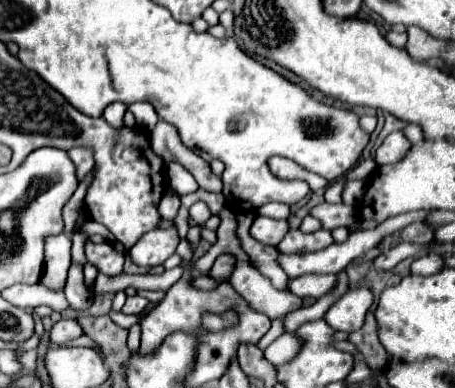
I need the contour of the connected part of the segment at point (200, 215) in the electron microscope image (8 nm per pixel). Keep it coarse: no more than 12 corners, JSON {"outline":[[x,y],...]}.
{"outline":[[205,203],[189,207],[189,215],[197,223],[205,223],[211,211]]}

